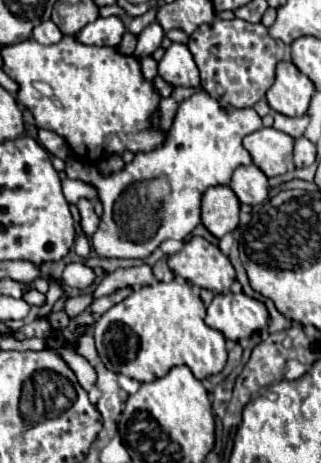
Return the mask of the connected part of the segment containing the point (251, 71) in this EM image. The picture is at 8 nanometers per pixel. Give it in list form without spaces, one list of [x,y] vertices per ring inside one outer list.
[[[216,19],[214,23],[200,25],[200,29],[190,35],[188,49],[200,69],[202,89],[222,103],[222,107],[234,109],[254,107],[254,103],[266,95],[274,83],[276,65],[286,55],[286,43],[270,37],[262,23],[248,23],[242,19]]]

